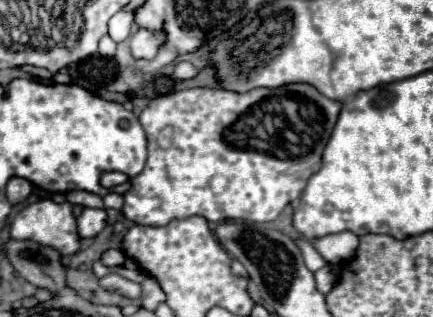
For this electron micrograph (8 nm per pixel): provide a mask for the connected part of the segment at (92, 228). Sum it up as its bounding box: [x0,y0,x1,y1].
[78,209,106,239]

